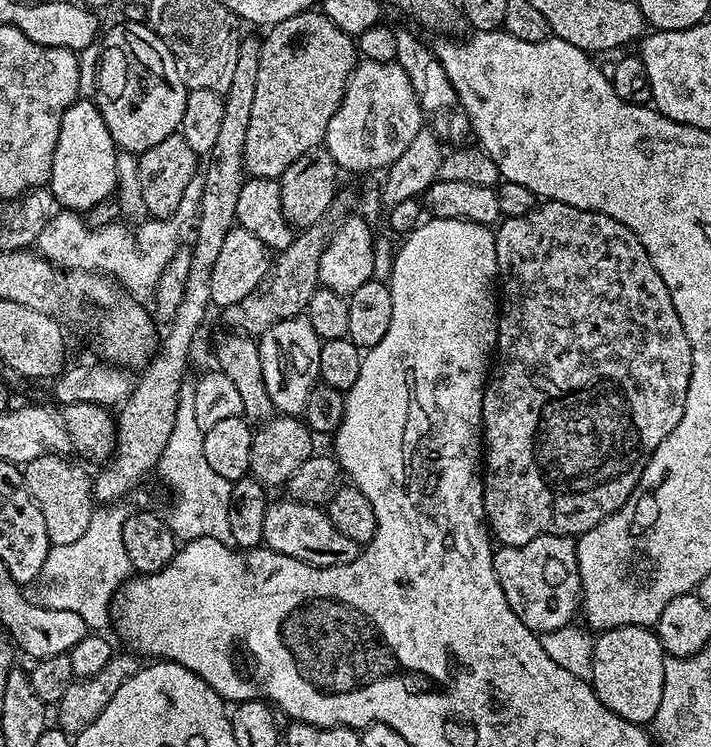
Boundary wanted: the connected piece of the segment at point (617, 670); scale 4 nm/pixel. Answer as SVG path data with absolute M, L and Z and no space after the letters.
M627 624L603 629L592 646L592 679L596 697L620 720L637 726L651 725L662 706L666 653L651 627Z

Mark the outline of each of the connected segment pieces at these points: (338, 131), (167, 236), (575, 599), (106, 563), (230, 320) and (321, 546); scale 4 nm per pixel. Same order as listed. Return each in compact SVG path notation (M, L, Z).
M361 59L348 80L342 102L330 118L323 147L334 158L337 169L364 172L367 168L387 170L402 156L414 134L425 123L414 87L405 70L396 62L374 62Z
M203 175L190 178L190 186L186 186L186 194L182 194L182 202L178 202L174 216L146 219L135 225L134 230L124 222L94 228L81 213L53 211L38 234L35 251L61 270L81 268L84 274L103 274L119 282L125 292L137 298L151 297L155 293L158 278L166 270L170 258L174 258L176 249L181 247L180 231L184 224L191 225L197 218L203 186Z
M539 536L522 546L497 547L492 553L492 575L498 578L500 592L506 594L508 608L533 634L573 623L572 615L577 615L580 608L580 575L573 537Z
M120 502L110 504L100 504L92 512L90 526L74 542L69 542L67 546L51 545L48 550L48 557L42 566L38 580L44 583L44 589L38 596L39 603L45 608L54 610L70 610L86 622L90 630L104 630L109 627L114 616L114 601L116 593L121 591L122 585L133 575L134 569L130 558L126 558L126 545L122 543L122 526L126 522L129 514L127 507Z
M324 222L311 224L308 228L297 231L290 246L275 253L274 259L269 263L268 274L255 293L242 298L239 306L228 306L223 309L224 320L228 326L259 334L274 322L294 318L307 309L310 298L316 293L320 283L318 262L322 262L322 250L326 250L330 235L329 225L326 225L327 223Z
M283 498L284 500L273 499L269 503L266 514L264 515L264 539L267 551L286 554L291 560L301 560L313 568L342 568L350 562L354 562L360 556L361 545L355 544L334 522L330 522L327 511L323 507L306 504L303 500Z

